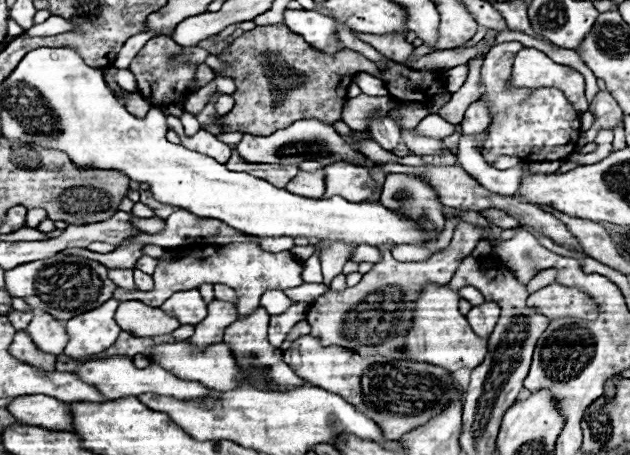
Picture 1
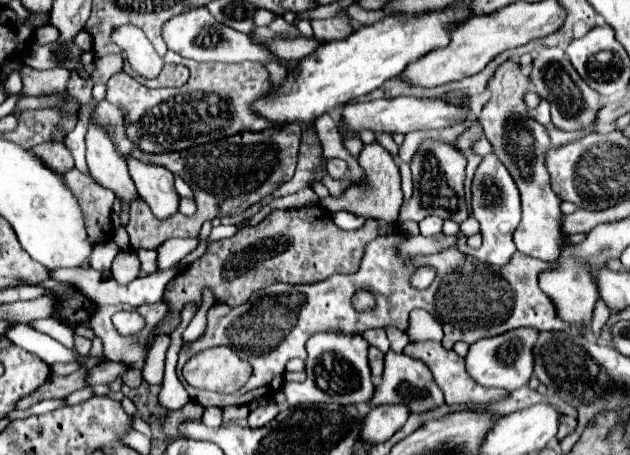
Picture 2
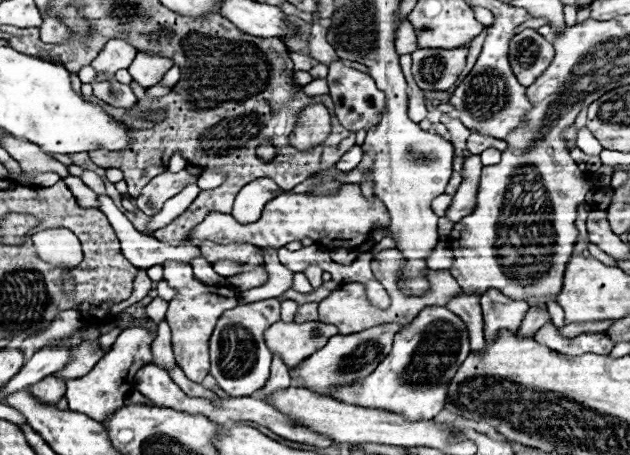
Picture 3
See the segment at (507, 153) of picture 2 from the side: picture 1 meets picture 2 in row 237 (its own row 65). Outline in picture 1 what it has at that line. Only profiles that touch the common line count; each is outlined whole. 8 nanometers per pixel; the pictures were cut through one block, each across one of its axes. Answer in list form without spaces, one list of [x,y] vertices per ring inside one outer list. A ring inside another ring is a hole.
[[[522,48],[516,54],[514,62],[516,66],[512,68],[510,78],[512,86],[558,86],[578,112],[588,110],[588,102],[584,96],[584,76],[578,70],[552,62],[544,52],[536,48]]]

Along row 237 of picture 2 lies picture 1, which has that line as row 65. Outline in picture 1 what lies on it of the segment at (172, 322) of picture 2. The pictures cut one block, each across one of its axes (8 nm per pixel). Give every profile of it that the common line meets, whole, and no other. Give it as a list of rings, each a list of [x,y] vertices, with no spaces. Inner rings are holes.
[[[256,26],[236,38],[228,52],[218,54],[232,66],[222,76],[236,78],[236,104],[224,120],[226,132],[272,134],[302,118],[320,118],[334,124],[346,100],[346,88],[358,70],[378,72],[378,66],[354,50],[340,50],[334,56],[322,54],[304,42],[302,36],[290,32],[286,26]]]

